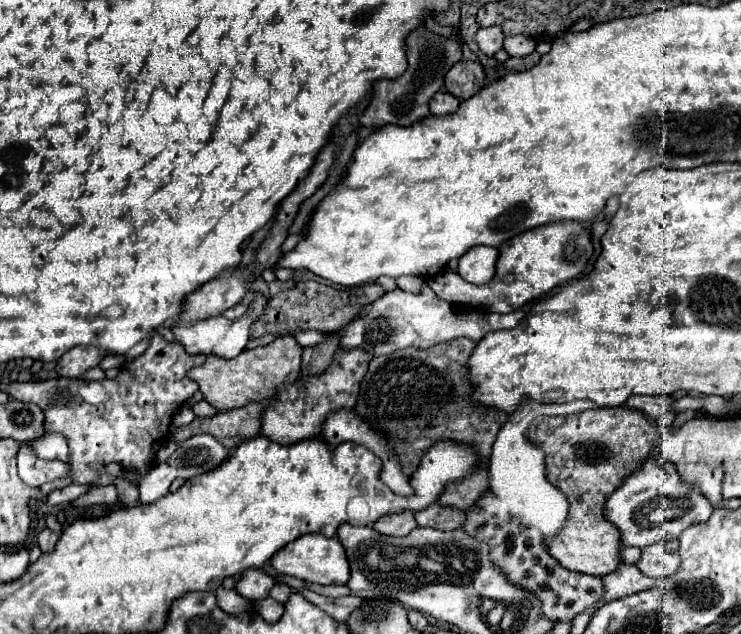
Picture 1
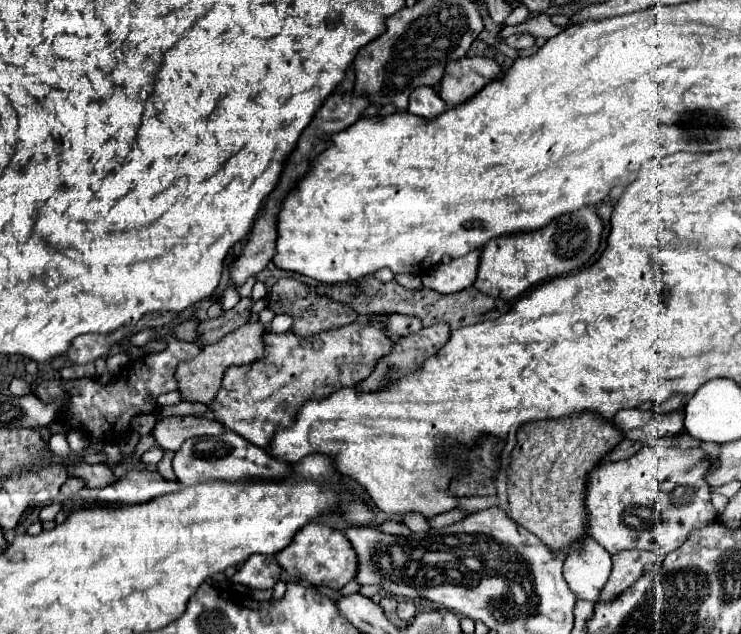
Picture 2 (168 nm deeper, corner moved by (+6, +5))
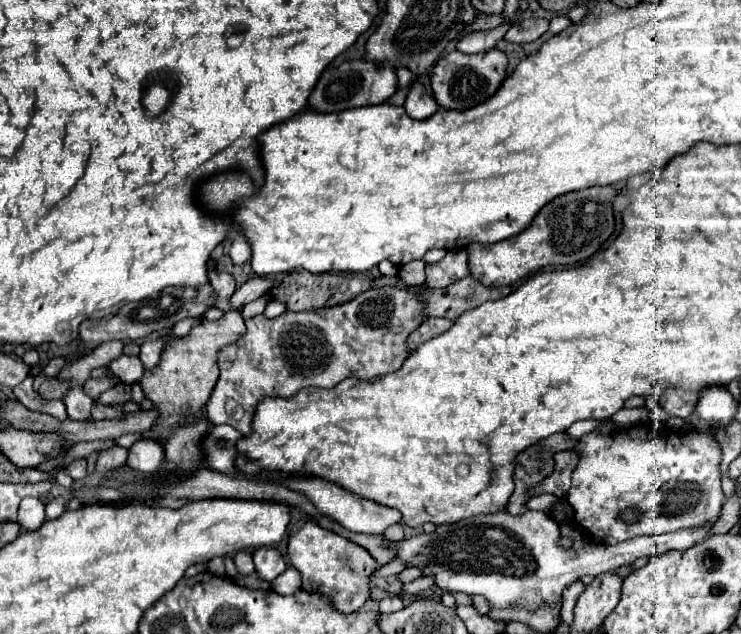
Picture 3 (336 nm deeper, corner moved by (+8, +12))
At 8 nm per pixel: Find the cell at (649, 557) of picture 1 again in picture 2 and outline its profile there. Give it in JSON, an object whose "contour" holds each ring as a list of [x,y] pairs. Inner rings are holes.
{"contour":[[[618,551],[612,555],[612,561],[612,573],[600,591],[600,601],[610,601],[626,591],[636,579],[644,575],[646,565],[660,563],[660,555],[652,551]]]}

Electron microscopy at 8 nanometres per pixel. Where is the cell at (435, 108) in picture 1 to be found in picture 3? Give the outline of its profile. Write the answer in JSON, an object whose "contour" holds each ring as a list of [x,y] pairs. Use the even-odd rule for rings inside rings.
{"contour":[[[414,82],[410,94],[408,94],[406,102],[404,102],[404,110],[414,120],[426,120],[438,110],[438,104],[436,104],[436,100],[432,100],[430,94],[426,94],[422,84]]]}

